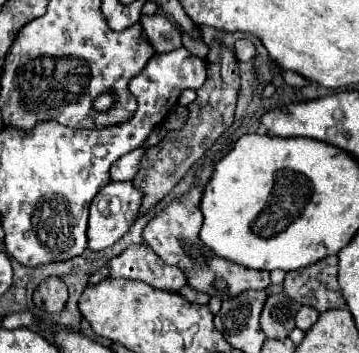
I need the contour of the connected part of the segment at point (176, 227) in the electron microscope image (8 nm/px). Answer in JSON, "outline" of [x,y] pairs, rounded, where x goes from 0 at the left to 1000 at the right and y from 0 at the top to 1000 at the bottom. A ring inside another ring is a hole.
{"outline":[[[546,530],[529,547],[507,552],[496,569],[479,569],[457,598],[446,598],[407,637],[407,649],[396,660],[401,683],[429,705],[435,722],[446,722],[446,734],[457,745],[501,756],[535,819],[563,824],[613,853],[646,847],[652,836],[669,836],[696,819],[747,813],[752,807],[747,768],[702,768],[691,756],[669,756],[657,745],[613,734],[613,728],[591,722],[591,711],[579,711],[579,700],[557,683],[557,671],[552,671],[557,632],[563,632],[563,603],[552,592],[557,552],[563,552],[563,530]]]}

